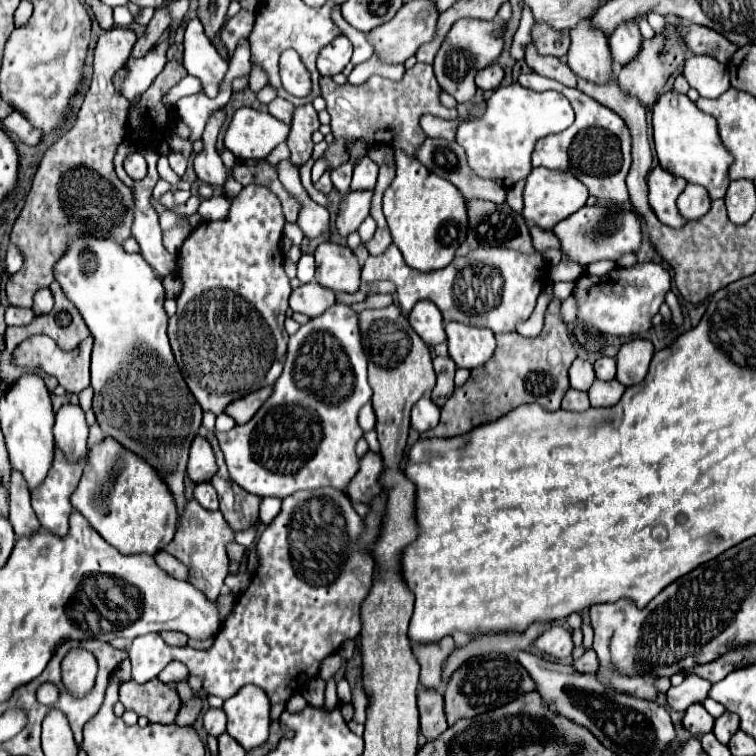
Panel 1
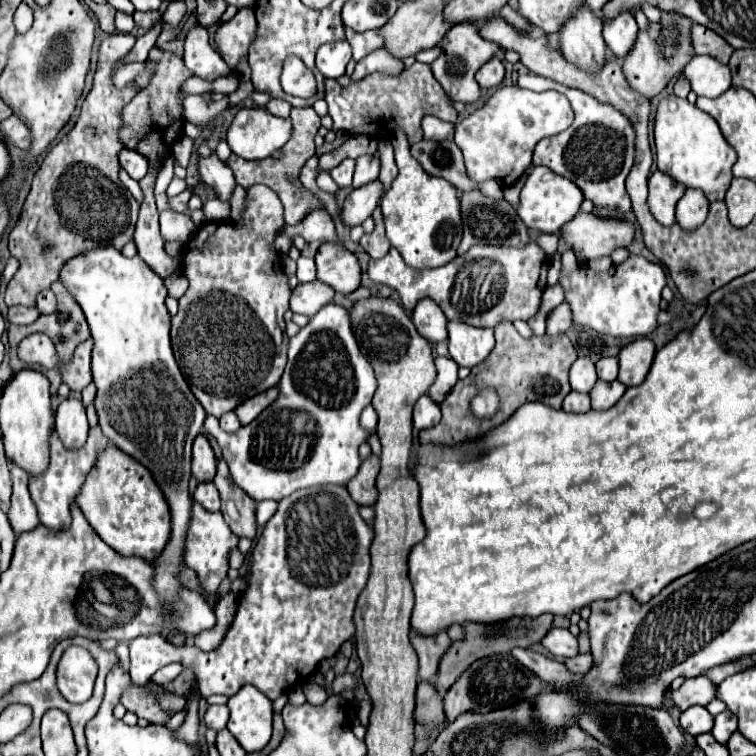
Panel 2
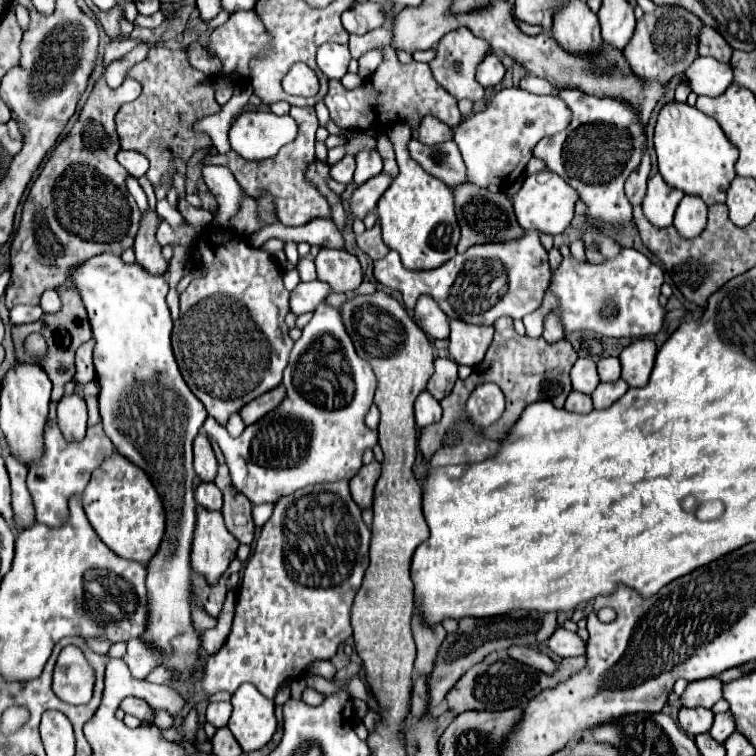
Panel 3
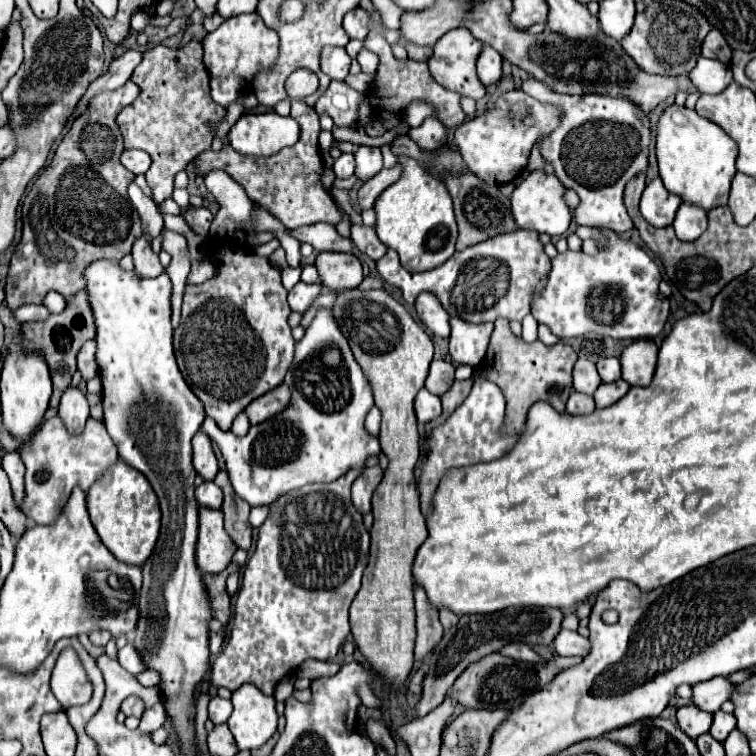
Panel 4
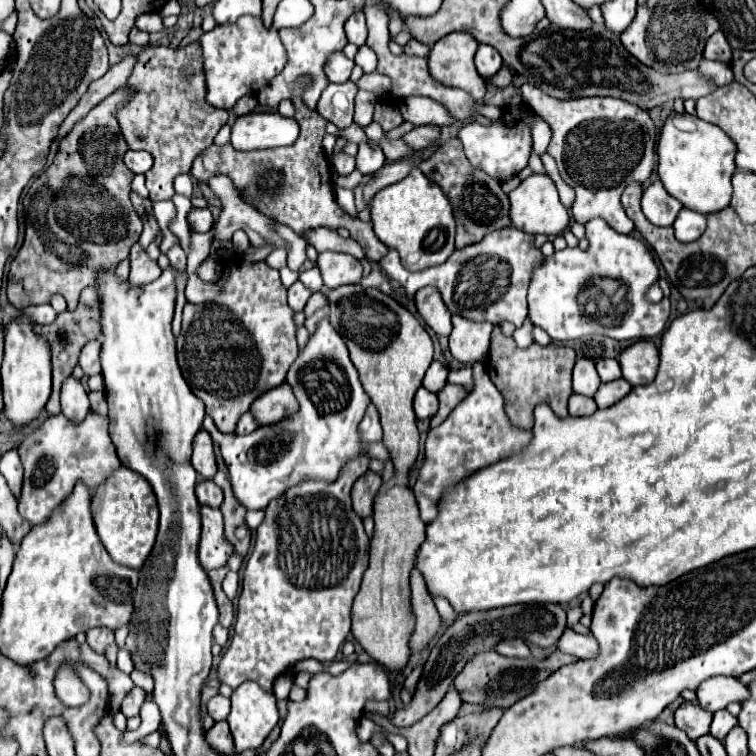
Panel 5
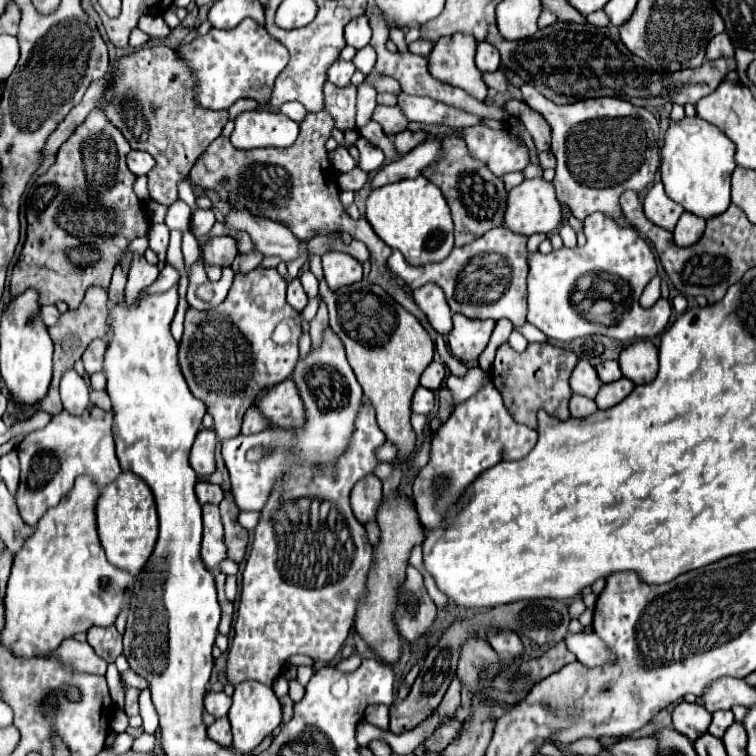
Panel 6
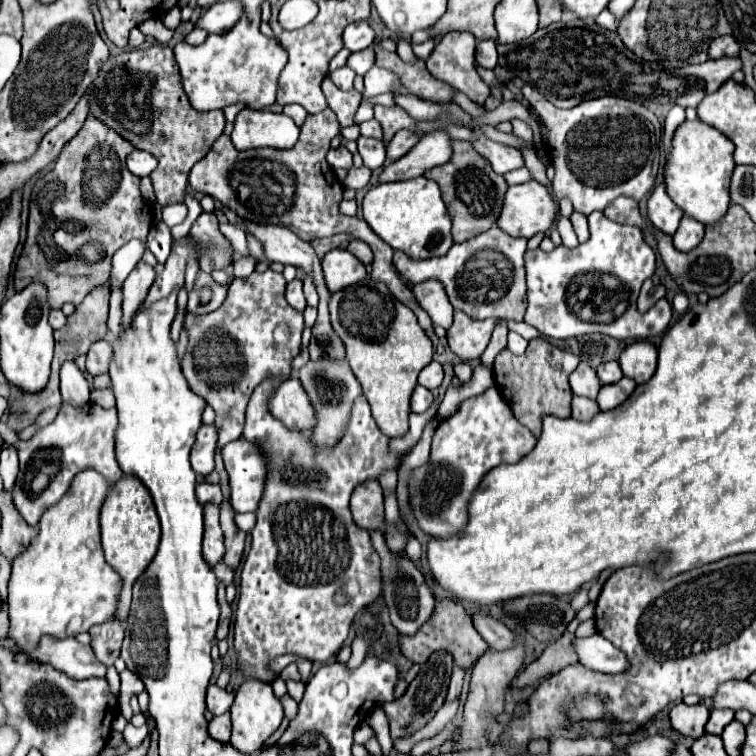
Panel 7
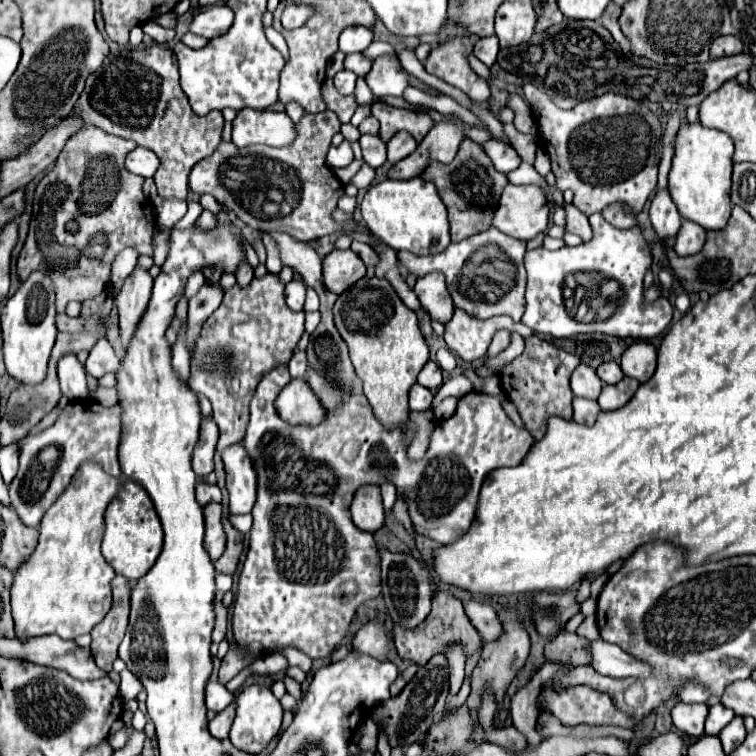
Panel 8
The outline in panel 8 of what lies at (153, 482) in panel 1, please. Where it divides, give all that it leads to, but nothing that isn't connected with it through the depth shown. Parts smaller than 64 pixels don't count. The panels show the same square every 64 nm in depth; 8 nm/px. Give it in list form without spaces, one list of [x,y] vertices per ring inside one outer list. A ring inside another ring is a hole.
[[[134,480],[122,482],[116,498],[112,498],[112,502],[106,508],[104,526],[106,530],[102,540],[102,554],[106,562],[114,568],[116,574],[128,578],[130,582],[144,576],[144,572],[152,568],[162,550],[162,524],[158,520],[148,492]]]

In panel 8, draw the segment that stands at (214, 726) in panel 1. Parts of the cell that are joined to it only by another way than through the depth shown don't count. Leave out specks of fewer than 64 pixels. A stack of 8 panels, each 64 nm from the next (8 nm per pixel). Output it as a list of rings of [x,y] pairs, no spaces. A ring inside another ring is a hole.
[[[212,680],[208,682],[208,686],[206,686],[206,706],[208,706],[208,710],[222,712],[234,700],[236,700],[236,696],[232,692],[228,692],[226,686],[222,686],[220,682],[212,682]]]

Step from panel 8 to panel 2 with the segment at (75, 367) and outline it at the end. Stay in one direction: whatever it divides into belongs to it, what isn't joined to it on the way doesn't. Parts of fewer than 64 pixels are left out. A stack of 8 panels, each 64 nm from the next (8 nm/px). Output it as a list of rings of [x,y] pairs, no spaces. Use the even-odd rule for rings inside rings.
[[[66,398],[56,410],[56,434],[68,450],[82,448],[88,436],[86,410],[80,400]]]

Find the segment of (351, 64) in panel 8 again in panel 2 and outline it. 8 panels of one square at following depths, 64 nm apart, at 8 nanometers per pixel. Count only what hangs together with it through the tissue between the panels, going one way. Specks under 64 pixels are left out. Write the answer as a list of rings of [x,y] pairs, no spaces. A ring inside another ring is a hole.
[[[380,48],[380,50],[374,50],[372,54],[368,54],[364,60],[360,60],[360,62],[356,64],[356,70],[354,70],[354,74],[352,74],[350,78],[352,78],[354,82],[358,82],[358,80],[366,78],[366,76],[372,74],[372,72],[400,74],[402,70],[404,70],[404,64],[402,64],[400,60],[388,56],[388,54],[384,52],[384,48]]]

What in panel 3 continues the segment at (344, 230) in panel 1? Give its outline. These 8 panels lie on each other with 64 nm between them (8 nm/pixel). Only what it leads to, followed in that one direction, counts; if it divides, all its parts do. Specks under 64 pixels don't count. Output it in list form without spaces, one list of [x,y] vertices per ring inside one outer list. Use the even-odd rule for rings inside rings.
[[[378,174],[378,176],[370,178],[364,186],[358,186],[354,190],[352,198],[350,198],[350,214],[352,214],[352,218],[364,220],[364,216],[376,208],[380,196],[390,186],[390,182],[392,182],[390,176]]]

